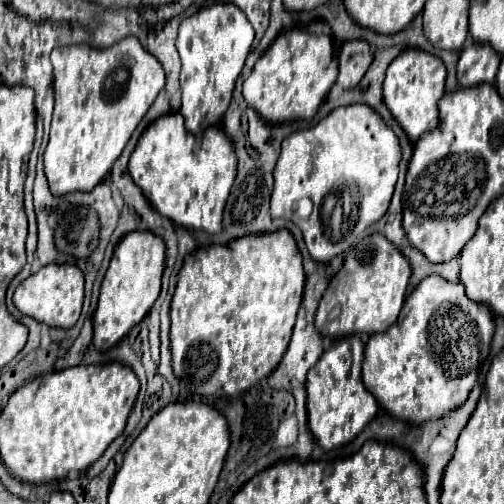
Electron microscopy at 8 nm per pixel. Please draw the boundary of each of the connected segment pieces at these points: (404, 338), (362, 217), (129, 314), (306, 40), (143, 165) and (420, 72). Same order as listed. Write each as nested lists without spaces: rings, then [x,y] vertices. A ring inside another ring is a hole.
[[[428,276],[406,298],[398,322],[384,334],[370,336],[364,352],[362,382],[366,390],[386,408],[394,418],[412,424],[424,424],[428,420],[442,420],[456,408],[460,408],[472,388],[478,382],[480,366],[488,358],[490,342],[494,334],[494,318],[488,306],[472,302],[464,294],[460,282],[448,282],[440,276]]]
[[[350,104],[332,110],[314,128],[296,132],[282,142],[282,152],[274,166],[274,190],[270,200],[270,216],[292,220],[304,236],[312,260],[328,264],[334,256],[352,248],[358,236],[372,224],[376,224],[388,210],[394,184],[398,178],[400,146],[394,132],[368,104]],[[308,196],[314,202],[314,210],[308,218],[294,214],[294,202]]]
[[[152,232],[126,234],[116,246],[100,286],[98,308],[94,312],[94,346],[98,352],[106,352],[116,346],[156,302],[164,270],[164,250],[164,240]]]
[[[326,22],[284,30],[244,80],[244,100],[268,124],[310,120],[324,102],[330,86],[336,82],[336,72],[334,40]]]
[[[166,114],[152,122],[140,136],[128,170],[156,212],[174,224],[214,234],[218,232],[218,224],[222,224],[222,208],[234,184],[236,164],[234,148],[230,148],[230,142],[222,136],[222,128],[210,126],[200,140],[196,140],[196,136],[186,130],[182,114]]]
[[[416,48],[404,50],[390,64],[384,80],[384,104],[412,142],[416,142],[422,134],[432,132],[438,126],[438,100],[444,96],[444,80],[444,62]]]

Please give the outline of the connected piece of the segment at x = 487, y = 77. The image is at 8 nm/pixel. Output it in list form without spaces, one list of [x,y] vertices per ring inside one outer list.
[[[470,42],[464,46],[458,60],[458,84],[464,88],[472,88],[478,84],[494,84],[494,76],[498,72],[500,54],[490,48],[490,44]]]

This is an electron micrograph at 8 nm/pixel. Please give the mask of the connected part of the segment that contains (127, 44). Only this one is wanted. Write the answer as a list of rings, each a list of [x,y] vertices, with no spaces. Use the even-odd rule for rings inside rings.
[[[134,36],[120,40],[110,48],[92,48],[88,44],[58,46],[52,50],[50,60],[54,66],[56,104],[52,114],[50,140],[44,152],[44,172],[54,196],[64,196],[76,190],[88,192],[110,174],[112,164],[118,160],[132,132],[162,90],[164,70],[160,62],[150,52],[146,52]]]

